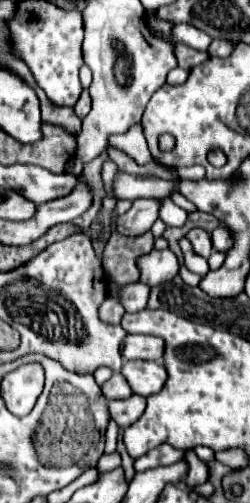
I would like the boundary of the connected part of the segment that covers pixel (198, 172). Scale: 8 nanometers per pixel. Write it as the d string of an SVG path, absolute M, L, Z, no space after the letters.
M194 165L188 169L180 169L178 171L181 179L203 179L205 178L205 169L202 166Z

